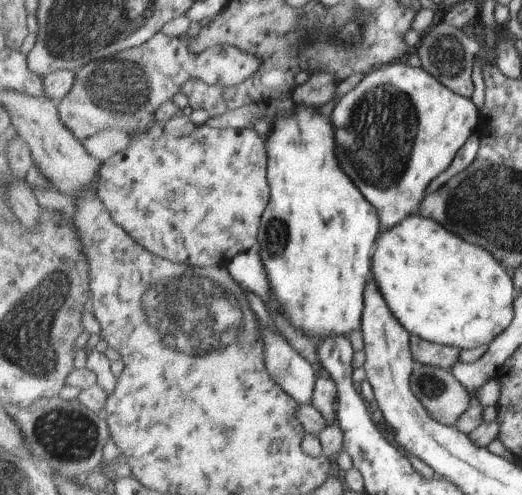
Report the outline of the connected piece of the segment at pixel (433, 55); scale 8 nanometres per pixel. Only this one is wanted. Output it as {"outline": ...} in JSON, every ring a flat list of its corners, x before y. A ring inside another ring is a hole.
{"outline":[[440,17,428,32,423,33,421,43,415,51,421,58,421,66,432,76,438,77,438,80,441,80,442,84,451,91,465,97,474,94,472,70,474,70,476,58,482,54,482,42,476,42,472,35,468,36,464,30,448,24,443,17]]}

